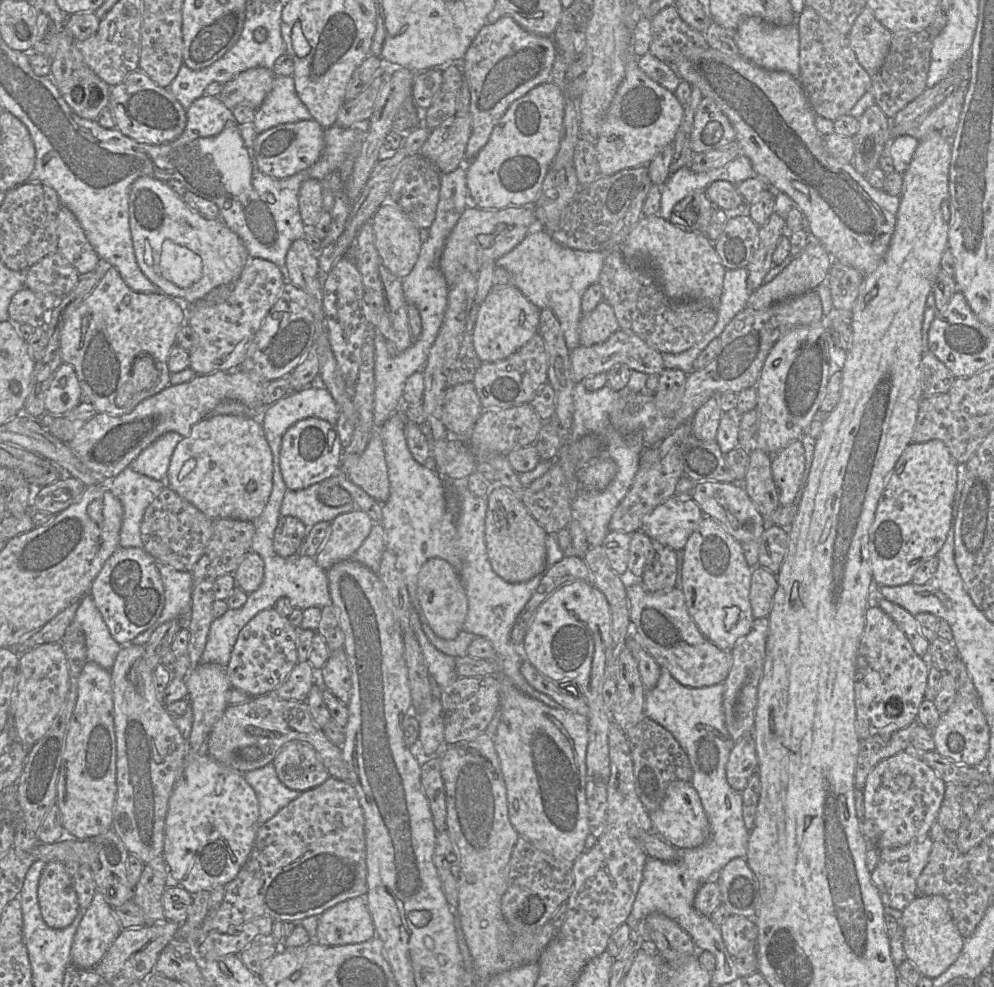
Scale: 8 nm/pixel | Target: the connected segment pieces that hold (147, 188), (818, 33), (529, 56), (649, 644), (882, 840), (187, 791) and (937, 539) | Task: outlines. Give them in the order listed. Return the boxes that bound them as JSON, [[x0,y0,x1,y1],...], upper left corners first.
[[129,177,251,304],[796,6,872,121],[463,17,555,164],[627,581,732,688],[864,750,946,850],[163,751,260,895],[869,439,957,586]]

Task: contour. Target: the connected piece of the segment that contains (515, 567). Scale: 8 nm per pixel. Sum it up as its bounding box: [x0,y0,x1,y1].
[485,485,548,583]

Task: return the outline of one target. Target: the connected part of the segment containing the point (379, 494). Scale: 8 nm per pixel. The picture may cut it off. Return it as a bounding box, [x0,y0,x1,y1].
[340,429,390,504]

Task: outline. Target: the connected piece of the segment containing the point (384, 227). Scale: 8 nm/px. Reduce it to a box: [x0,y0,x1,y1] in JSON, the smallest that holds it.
[371,202,422,279]

